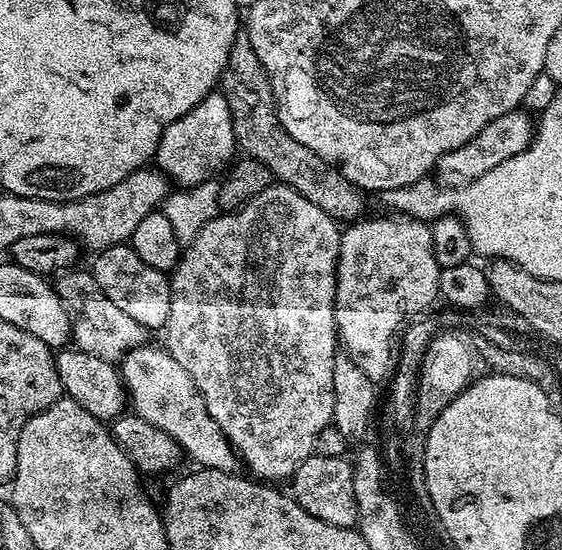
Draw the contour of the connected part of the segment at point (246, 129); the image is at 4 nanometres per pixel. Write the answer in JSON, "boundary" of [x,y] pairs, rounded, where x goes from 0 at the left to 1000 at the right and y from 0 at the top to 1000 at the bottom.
{"boundary":[[[434,56],[423,58],[418,78],[411,78],[411,100],[404,100],[404,122],[393,131],[390,165],[411,195],[422,267],[434,284],[468,296],[498,335],[532,347],[539,362],[553,362],[560,376],[601,405],[626,405],[648,389],[642,385],[649,380],[651,353],[625,335],[605,307],[560,282],[553,267],[539,267],[532,253],[518,253],[504,231],[500,211],[493,207],[482,144],[468,115],[461,115],[461,100],[454,100],[454,85],[447,85],[447,71]]]}

